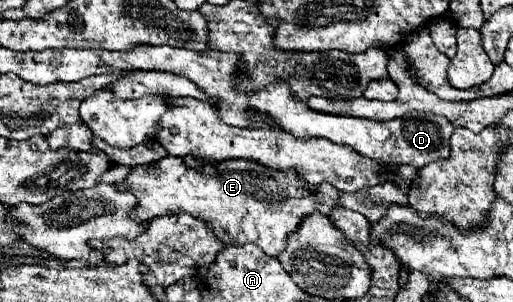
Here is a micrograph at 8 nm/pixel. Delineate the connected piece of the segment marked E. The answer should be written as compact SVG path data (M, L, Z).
M167 156L167 158L159 160L155 166L135 166L133 172L125 180L129 182L129 188L133 190L135 198L139 200L137 208L133 210L135 220L147 222L157 216L187 212L187 214L199 216L201 220L211 224L215 234L225 244L243 246L247 242L253 242L269 256L279 256L285 250L287 238L293 232L297 232L303 218L311 216L313 212L319 212L329 218L331 210L341 206L339 204L341 192L335 186L331 186L331 184L313 186L313 184L305 182L303 176L299 176L295 170L285 170L285 172L271 170L271 168L263 168L263 164L259 164L255 160L223 160L217 164L217 168L213 164L207 164L201 168L187 168L181 158Z

